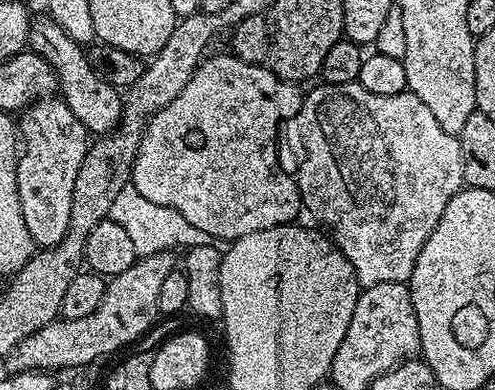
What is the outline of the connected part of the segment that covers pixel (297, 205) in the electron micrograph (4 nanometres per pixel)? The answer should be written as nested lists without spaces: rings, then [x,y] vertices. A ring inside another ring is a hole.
[[[232,54],[203,59],[179,96],[149,118],[139,142],[131,186],[143,198],[179,210],[195,230],[203,230],[217,242],[232,242],[259,230],[294,223],[303,212],[301,191],[277,157],[277,136],[279,140],[283,125],[299,110],[303,92],[297,88],[294,81],[280,80],[272,67],[248,64]]]

